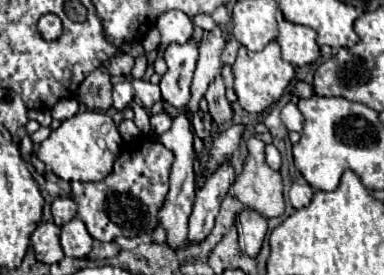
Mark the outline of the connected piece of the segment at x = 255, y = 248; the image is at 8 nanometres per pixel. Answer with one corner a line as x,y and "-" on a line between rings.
245,208
241,214
239,214
239,244
241,244
241,250
247,252
249,256
257,256
261,244
263,244
263,238
265,238
265,232
267,232
267,218
251,208

